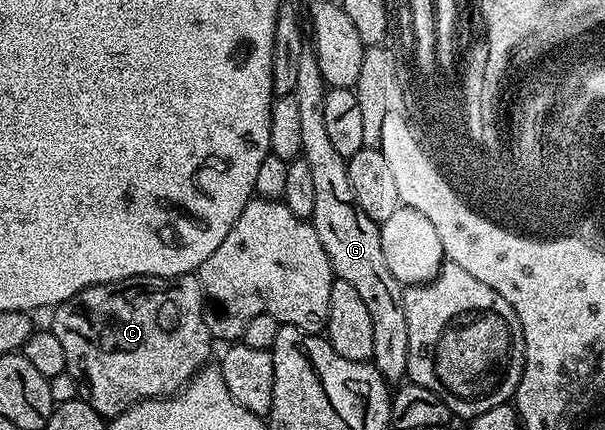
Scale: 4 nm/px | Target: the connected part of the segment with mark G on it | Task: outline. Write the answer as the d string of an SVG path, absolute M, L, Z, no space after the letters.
M304 49L301 53L301 73L297 73L297 89L293 97L301 109L302 158L313 169L313 187L317 192L311 219L317 229L317 237L321 237L321 245L325 245L331 270L361 293L365 309L369 309L369 317L373 317L373 365L388 384L399 385L407 379L409 365L409 325L405 321L404 288L395 280L393 273L389 273L389 265L385 263L379 236L380 224L374 223L365 209L361 209L353 193L353 185L349 185L347 159L337 153L325 129L328 90L314 50Z

